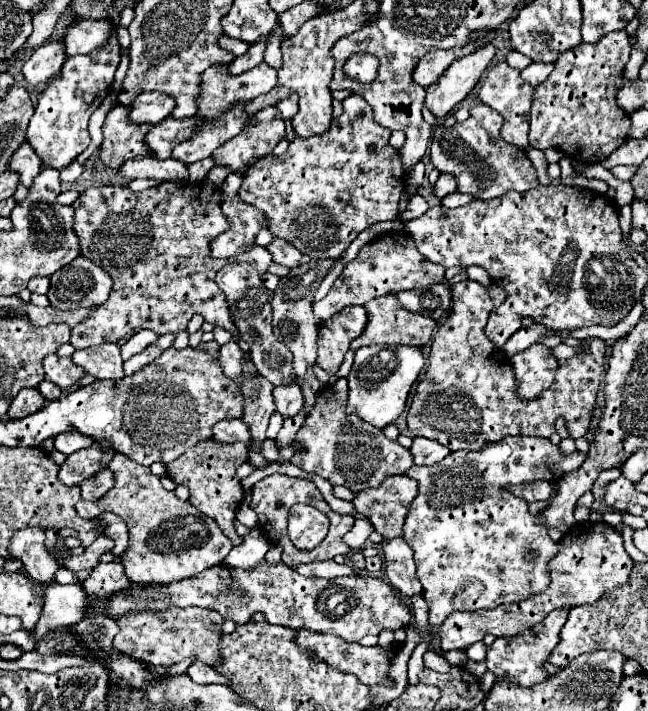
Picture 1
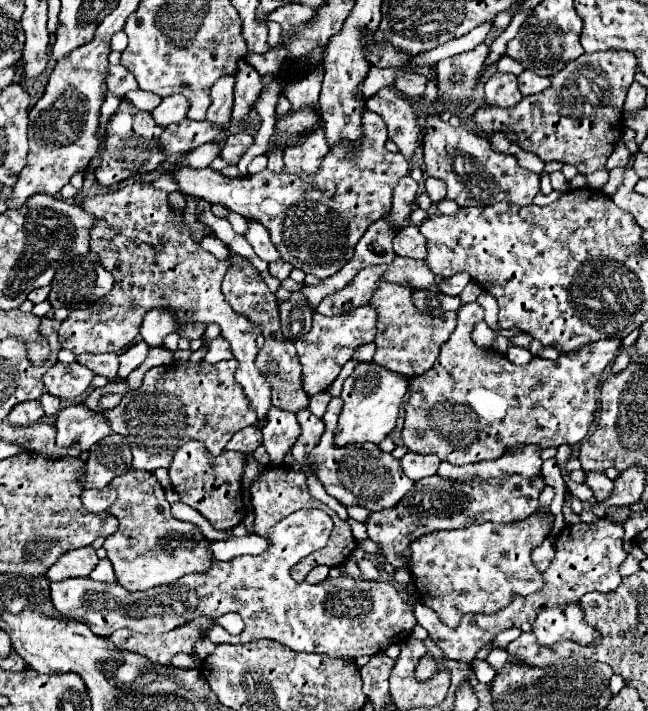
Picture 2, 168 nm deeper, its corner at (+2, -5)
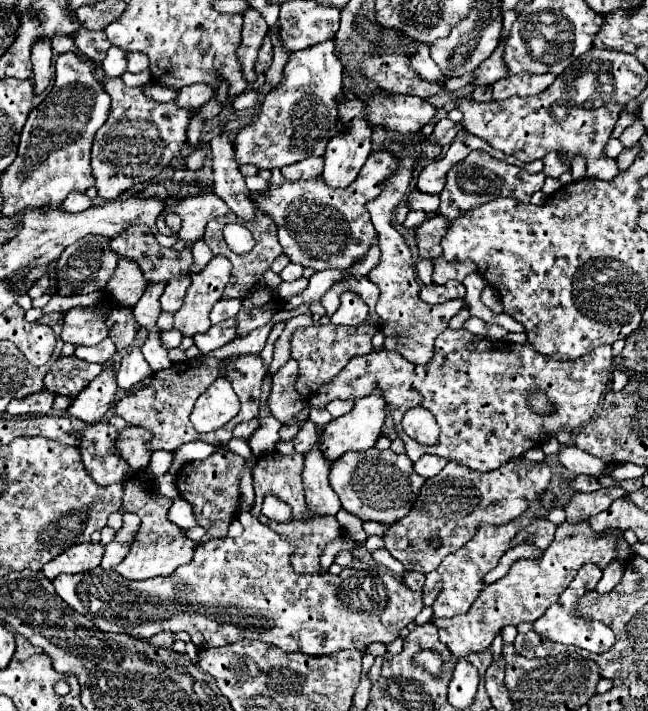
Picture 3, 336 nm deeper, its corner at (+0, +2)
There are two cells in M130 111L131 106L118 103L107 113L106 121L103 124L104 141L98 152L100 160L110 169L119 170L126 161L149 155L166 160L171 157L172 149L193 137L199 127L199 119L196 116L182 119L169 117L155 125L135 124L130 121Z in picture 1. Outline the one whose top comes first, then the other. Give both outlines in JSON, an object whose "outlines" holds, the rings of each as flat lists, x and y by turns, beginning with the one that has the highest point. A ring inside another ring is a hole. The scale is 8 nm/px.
{"outlines":[[[118,103,107,113,103,124,104,141,98,152,110,169,119,170,126,161,153,155,145,140,153,125,130,121,130,111,131,106]],[[196,116,182,119,169,117,153,125,145,140,154,157,166,160,171,157,175,146,197,133,198,127,199,119]]]}

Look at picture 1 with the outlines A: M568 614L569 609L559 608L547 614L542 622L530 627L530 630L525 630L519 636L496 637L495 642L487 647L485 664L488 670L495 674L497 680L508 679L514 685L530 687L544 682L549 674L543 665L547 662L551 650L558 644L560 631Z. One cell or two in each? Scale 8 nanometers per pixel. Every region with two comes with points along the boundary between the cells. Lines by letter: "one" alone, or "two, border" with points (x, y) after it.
A: one

